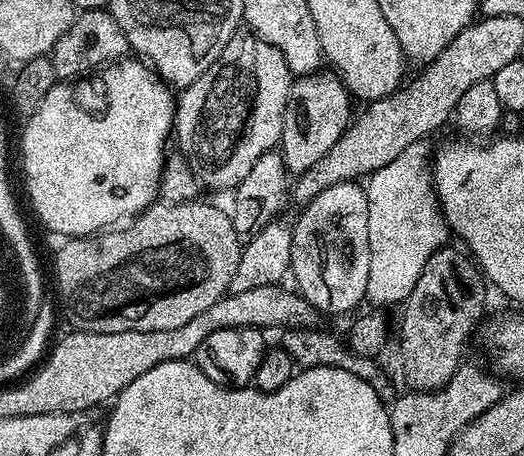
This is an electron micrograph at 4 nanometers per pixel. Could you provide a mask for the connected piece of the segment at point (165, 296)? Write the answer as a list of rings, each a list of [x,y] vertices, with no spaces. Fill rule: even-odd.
[[[155,201],[121,229],[67,238],[63,242],[66,244],[54,255],[54,279],[58,282],[62,307],[70,318],[69,326],[92,333],[180,329],[180,325],[188,325],[188,321],[201,311],[212,309],[212,305],[230,291],[236,265],[240,265],[243,244],[229,214],[202,202],[171,205]]]

